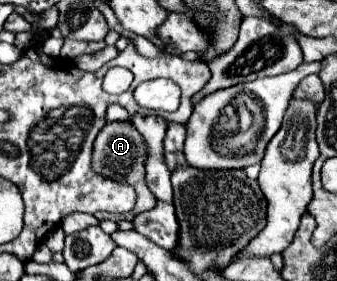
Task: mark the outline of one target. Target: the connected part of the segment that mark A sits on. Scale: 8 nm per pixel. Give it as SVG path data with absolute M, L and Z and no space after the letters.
M109 122L105 124L105 128L97 134L95 138L95 146L93 146L93 168L95 172L99 172L101 176L107 178L119 178L119 180L129 180L129 184L135 188L137 194L137 204L131 212L127 214L107 214L106 211L97 211L94 216L99 220L133 220L137 214L151 210L157 202L151 194L151 190L147 188L145 182L145 160L147 160L147 144L143 144L143 136L139 134L139 130L129 122Z

